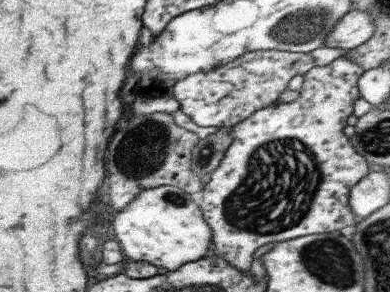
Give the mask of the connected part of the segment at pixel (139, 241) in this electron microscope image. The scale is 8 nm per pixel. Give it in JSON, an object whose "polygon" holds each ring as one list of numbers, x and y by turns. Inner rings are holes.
{"polygon":[[176,186,154,187,142,191,133,203,118,212,113,221,116,240,125,255,132,261,146,261,156,265,161,271,176,271,182,265,204,259,213,254,214,230,206,221,200,204,190,198,191,193]]}

